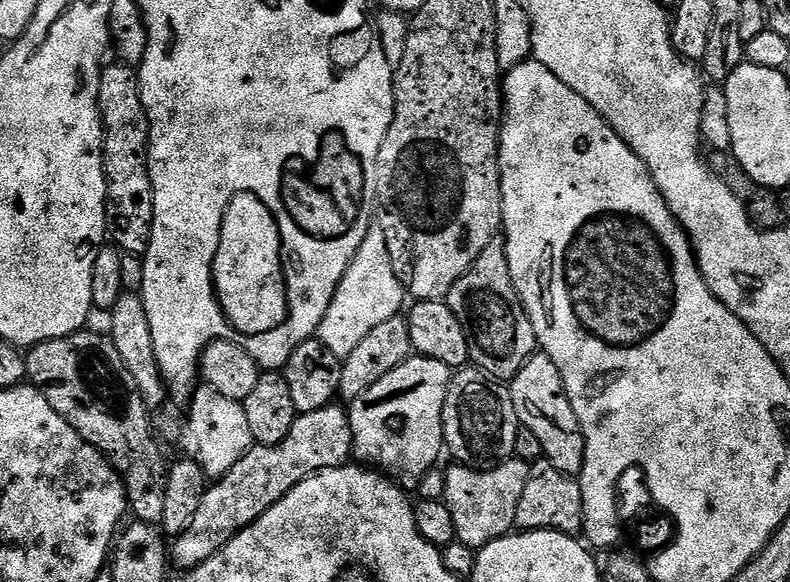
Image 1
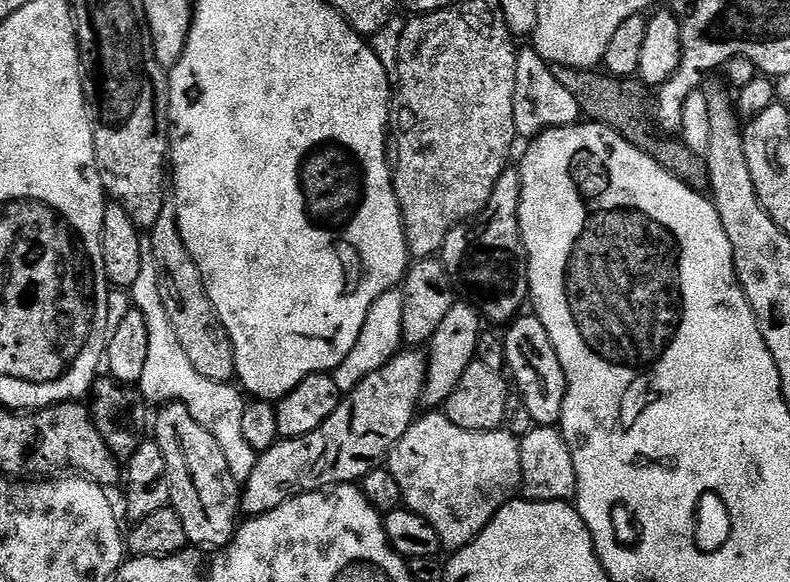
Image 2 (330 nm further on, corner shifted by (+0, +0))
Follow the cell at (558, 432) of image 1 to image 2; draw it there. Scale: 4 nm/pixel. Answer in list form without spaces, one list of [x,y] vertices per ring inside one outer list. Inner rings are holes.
[[[534,314],[524,315],[517,315],[516,319],[507,325],[508,333],[503,333],[504,363],[507,371],[512,371],[511,383],[526,410],[530,410],[533,425],[556,426],[560,422],[566,394],[562,362],[558,362],[558,354],[550,342],[550,334],[546,334],[546,326],[542,326],[542,322]]]

